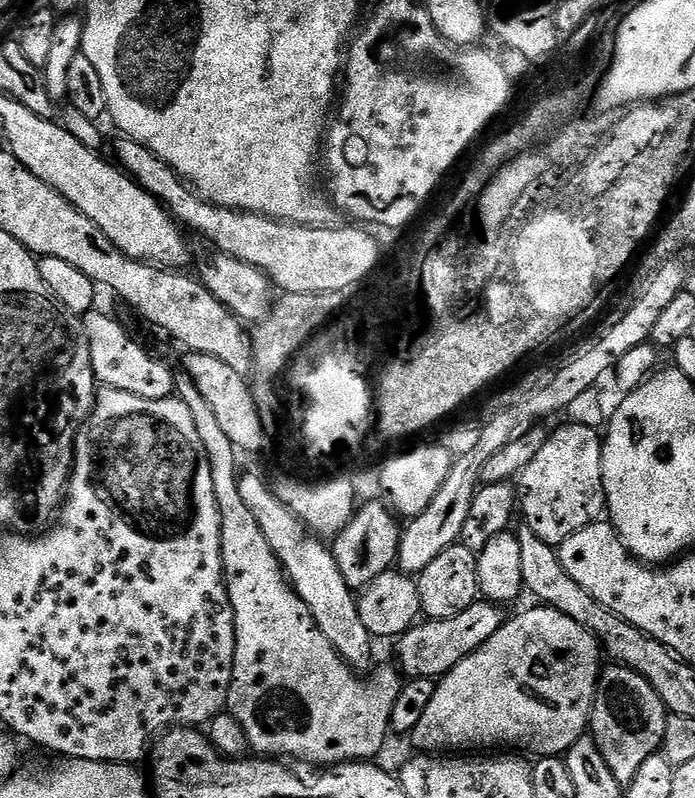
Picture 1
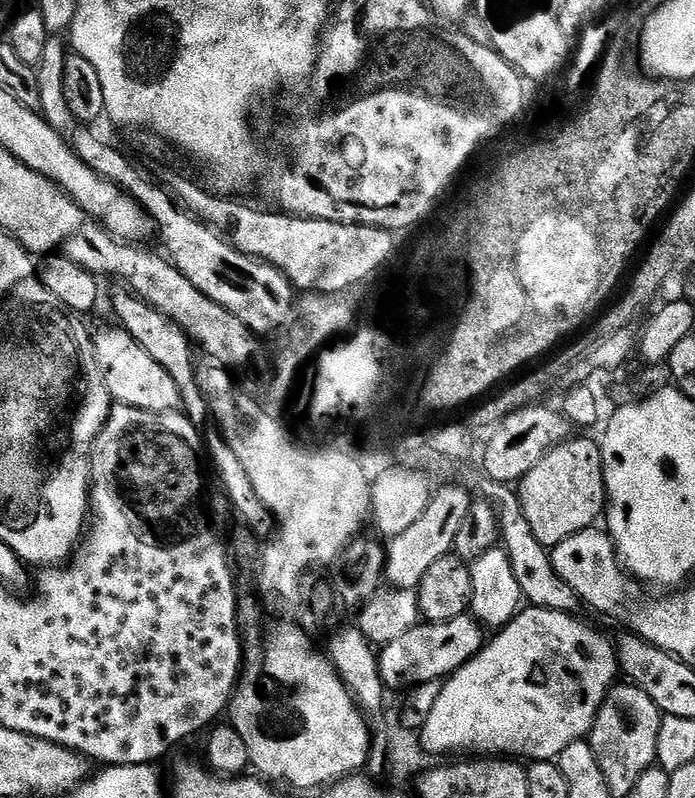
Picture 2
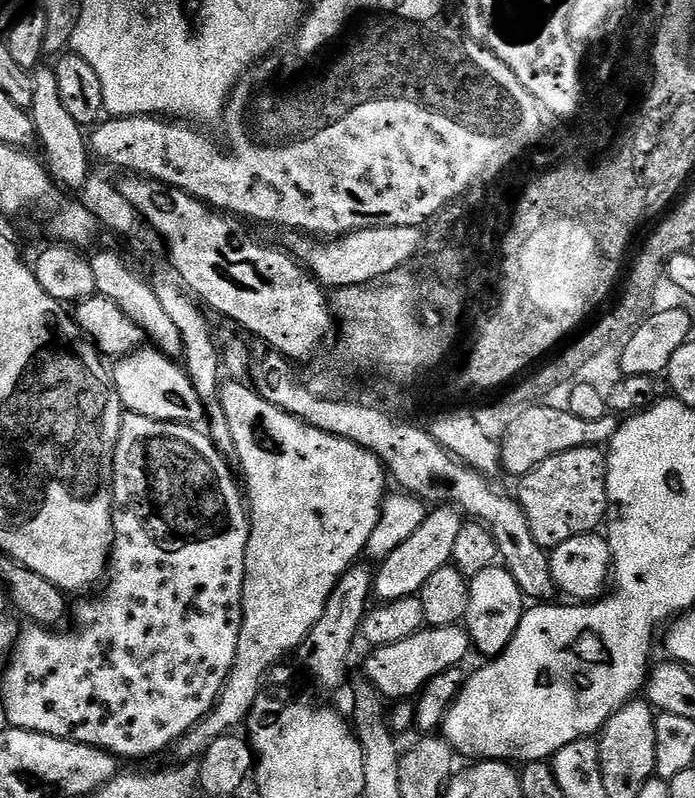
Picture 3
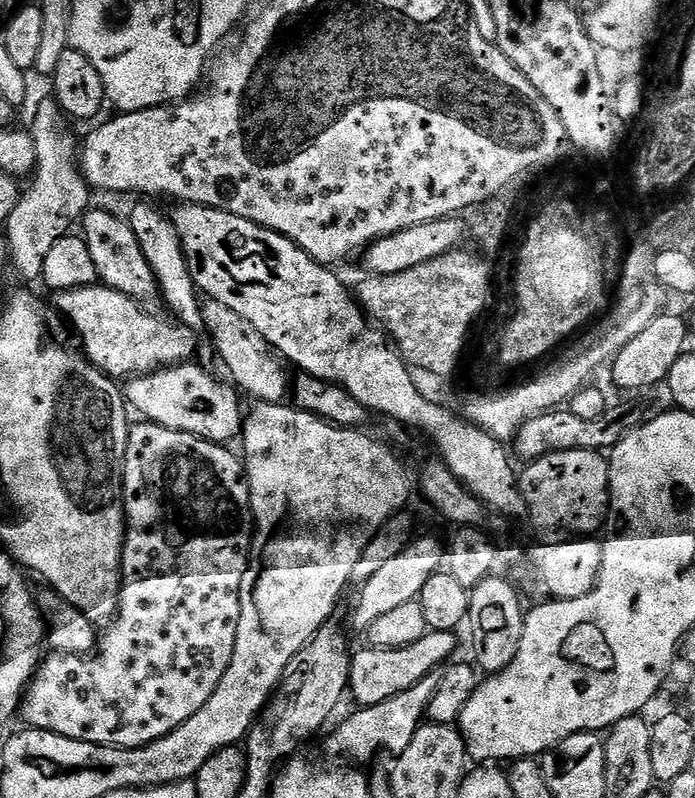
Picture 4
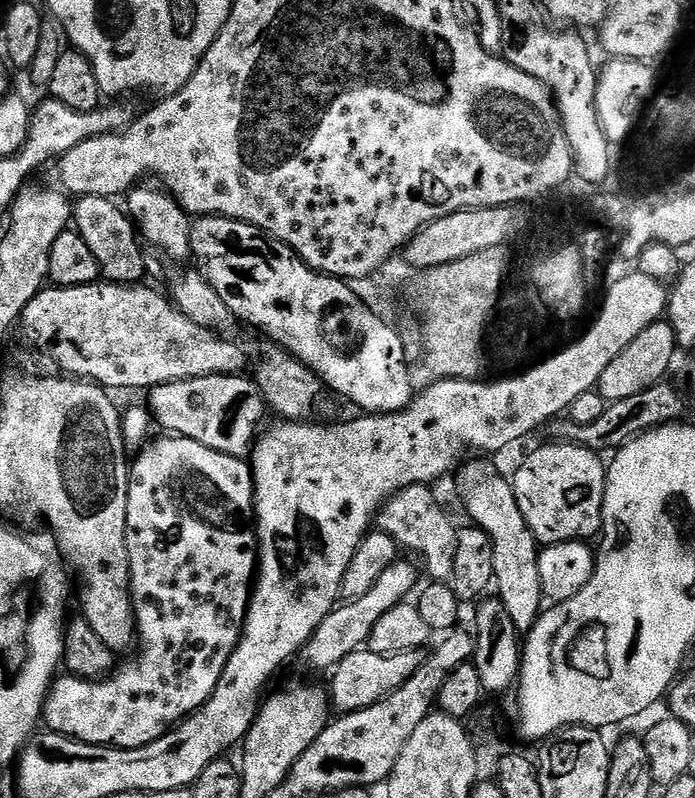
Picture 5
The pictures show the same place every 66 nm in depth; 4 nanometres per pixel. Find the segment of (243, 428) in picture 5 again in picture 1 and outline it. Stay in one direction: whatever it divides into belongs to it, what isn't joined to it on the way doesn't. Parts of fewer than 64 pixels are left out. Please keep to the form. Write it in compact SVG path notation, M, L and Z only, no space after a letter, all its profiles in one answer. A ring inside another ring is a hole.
M93 310L82 318L86 342L90 342L90 366L97 385L126 390L138 398L167 400L174 392L174 372L156 356L151 356L108 312Z

